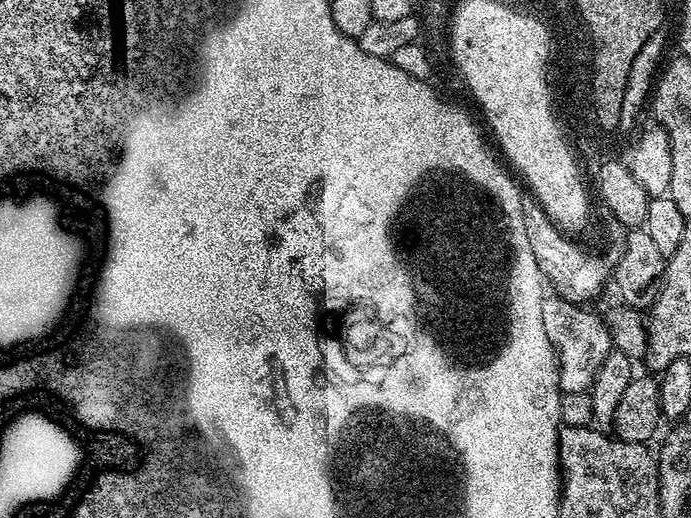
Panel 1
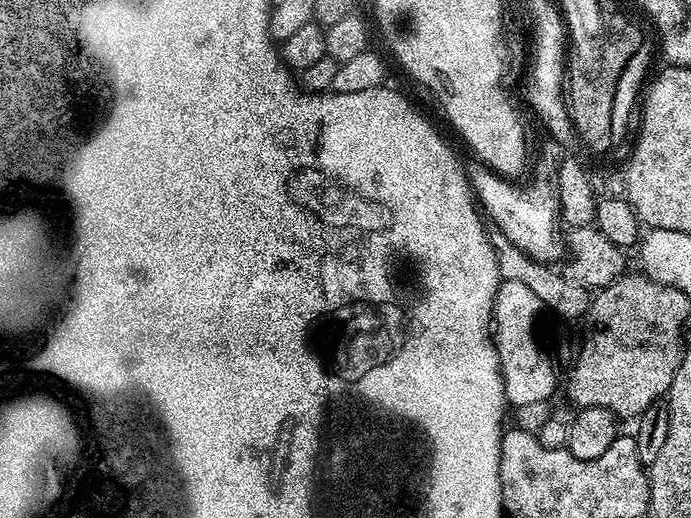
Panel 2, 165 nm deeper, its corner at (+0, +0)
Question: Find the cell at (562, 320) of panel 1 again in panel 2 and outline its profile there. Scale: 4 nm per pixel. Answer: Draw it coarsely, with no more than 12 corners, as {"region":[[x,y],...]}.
{"region":[[501,281],[493,344],[505,401],[549,401],[554,364],[536,336],[541,299]]}

